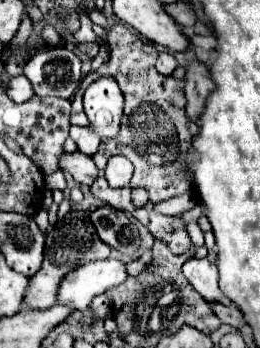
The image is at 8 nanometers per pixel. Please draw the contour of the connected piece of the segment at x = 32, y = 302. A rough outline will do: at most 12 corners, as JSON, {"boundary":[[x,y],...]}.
{"boundary":[[71,209],[47,233],[25,309],[49,309],[61,277],[107,259],[89,213]]}

